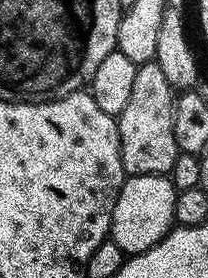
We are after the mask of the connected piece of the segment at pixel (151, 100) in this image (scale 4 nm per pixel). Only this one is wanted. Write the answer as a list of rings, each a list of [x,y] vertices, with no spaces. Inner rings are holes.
[[[157,62],[140,64],[131,88],[131,98],[127,100],[123,113],[116,116],[117,132],[121,138],[121,160],[129,175],[168,176],[175,165],[179,152],[175,141],[174,102],[173,86]]]

